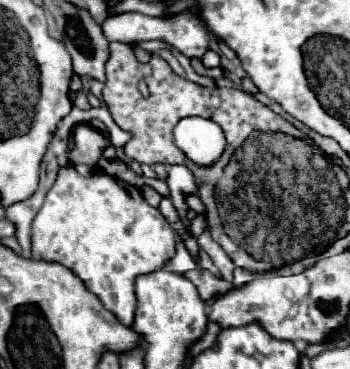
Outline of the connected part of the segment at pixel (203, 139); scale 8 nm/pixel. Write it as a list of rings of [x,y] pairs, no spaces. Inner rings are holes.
[[[183,118],[177,122],[175,144],[199,166],[213,164],[225,150],[221,126],[207,118]]]

